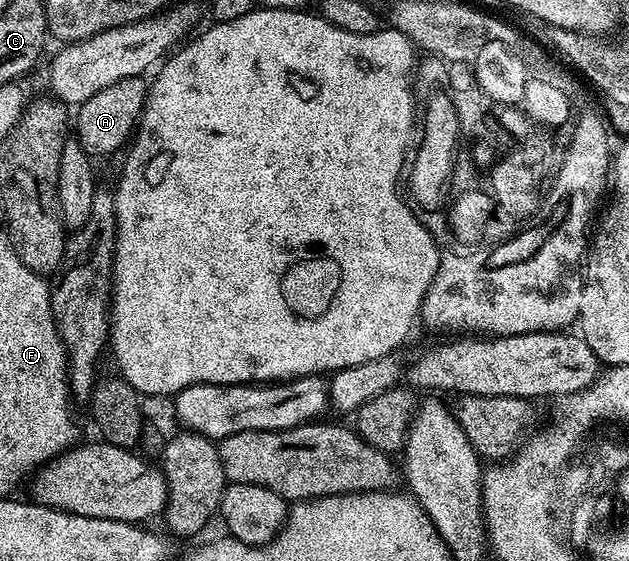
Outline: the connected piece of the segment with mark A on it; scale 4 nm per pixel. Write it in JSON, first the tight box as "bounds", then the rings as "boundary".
{"bounds":[73,75,148,155],"boundary":[[[143,75],[125,77],[125,81],[116,81],[114,85],[101,89],[101,93],[93,93],[89,101],[78,104],[79,116],[73,119],[73,135],[88,155],[111,155],[114,151],[122,152],[128,146],[139,122],[139,114],[143,111],[143,103],[147,100],[148,86]]]}

